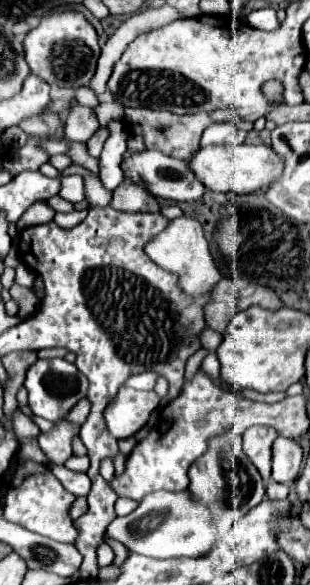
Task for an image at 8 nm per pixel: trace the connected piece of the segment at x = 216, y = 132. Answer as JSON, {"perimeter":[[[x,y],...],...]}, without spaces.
{"perimeter":[[[220,123],[220,125],[210,125],[202,139],[200,145],[202,147],[210,147],[210,145],[242,145],[246,139],[246,131],[236,129],[236,125],[232,123]]]}

